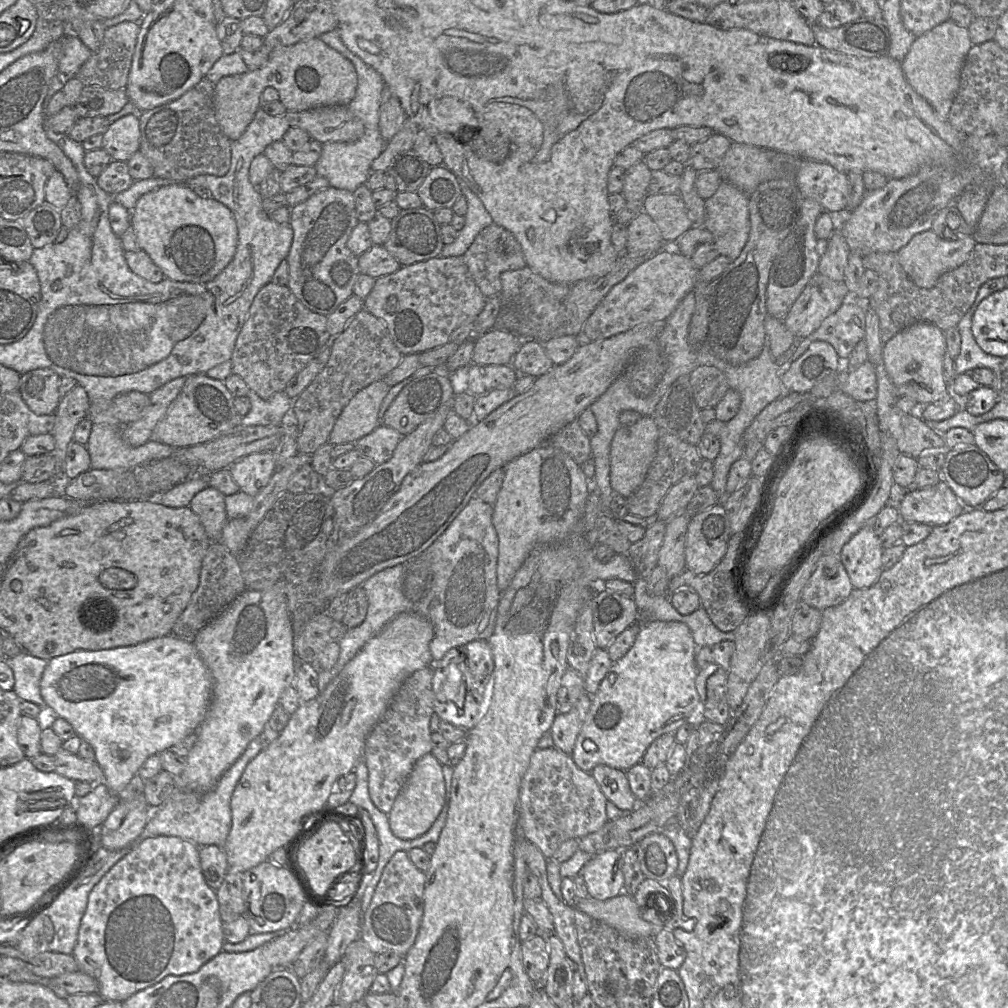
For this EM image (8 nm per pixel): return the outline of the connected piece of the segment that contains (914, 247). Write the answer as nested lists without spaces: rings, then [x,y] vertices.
[[[932,229],[916,234],[905,246],[897,251],[898,261],[907,276],[921,288],[932,288],[938,278],[962,265],[977,244],[972,235],[956,239],[939,237]]]

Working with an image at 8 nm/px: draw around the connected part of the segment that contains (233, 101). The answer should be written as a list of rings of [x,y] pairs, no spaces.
[[[320,37],[271,50],[268,62],[263,67],[224,76],[215,85],[213,96],[215,117],[222,131],[230,140],[238,139],[245,132],[256,111],[262,106],[262,92],[266,87],[273,87],[278,91],[279,100],[287,111],[302,111],[322,106],[347,106],[356,95],[358,75],[353,63],[323,42]]]

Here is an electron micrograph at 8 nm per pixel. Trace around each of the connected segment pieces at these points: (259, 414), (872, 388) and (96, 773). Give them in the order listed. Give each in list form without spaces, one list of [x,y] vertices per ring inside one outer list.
[[[251,389],[247,394],[251,403],[249,412],[242,417],[242,426],[281,425],[282,417],[293,407],[292,399],[285,391],[274,393],[267,399],[262,399]]]
[[[868,360],[854,371],[846,372],[840,390],[857,401],[876,400],[875,366]]]
[[[62,747],[55,754],[55,772],[74,781],[92,784],[104,783],[104,775],[96,761],[88,761],[76,754],[71,754]]]

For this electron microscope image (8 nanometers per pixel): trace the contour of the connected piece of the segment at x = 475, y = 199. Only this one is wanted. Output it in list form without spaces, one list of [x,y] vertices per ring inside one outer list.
[[[458,179],[462,195],[467,201],[467,212],[464,215],[465,224],[457,232],[455,241],[443,246],[440,257],[462,256],[477,234],[485,227],[493,223],[491,215],[485,209],[479,197],[466,185],[462,179]]]

